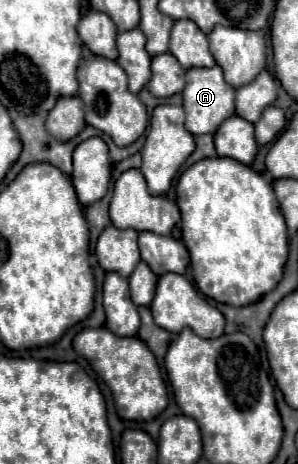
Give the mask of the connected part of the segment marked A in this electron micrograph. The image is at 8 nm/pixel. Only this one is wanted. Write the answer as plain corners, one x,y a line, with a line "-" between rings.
190,68
186,72
186,86
184,86
184,112
186,112
186,130
194,136
198,134
214,134
226,118
234,114
234,94
236,90
226,84
222,68

